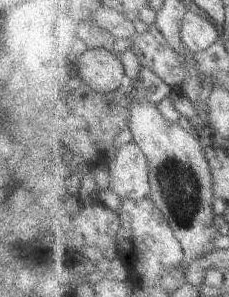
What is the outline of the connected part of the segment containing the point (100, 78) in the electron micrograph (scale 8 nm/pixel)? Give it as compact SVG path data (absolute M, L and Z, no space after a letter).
M90 49L86 54L77 54L75 67L86 84L101 93L117 91L128 83L122 60L108 49Z

